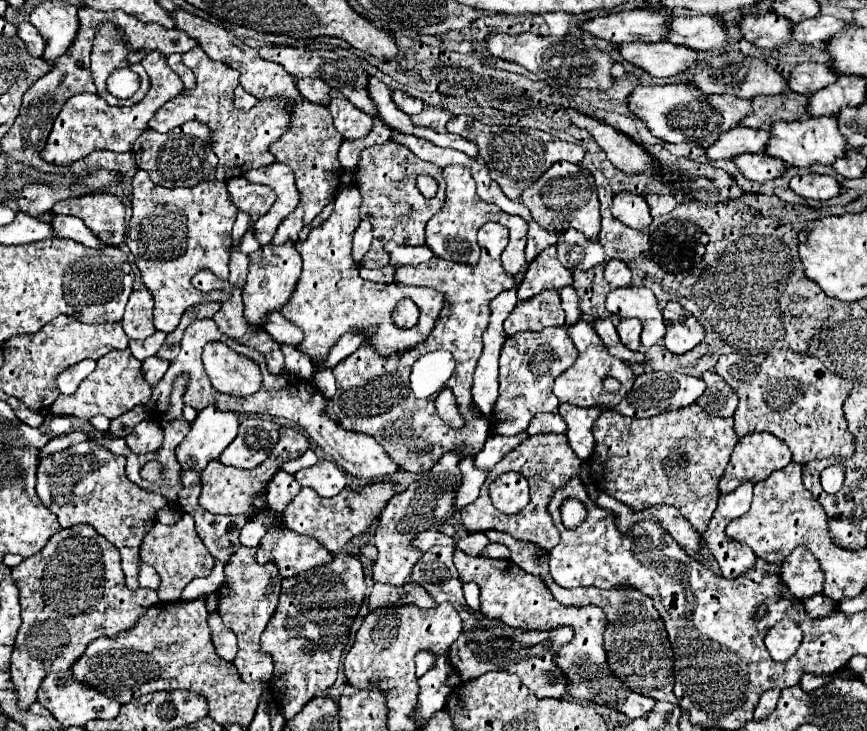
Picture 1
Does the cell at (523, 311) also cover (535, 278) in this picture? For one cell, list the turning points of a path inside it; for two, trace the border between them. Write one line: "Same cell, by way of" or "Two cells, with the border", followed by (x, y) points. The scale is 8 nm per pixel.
Two cells, with the border (519, 299), (531, 298), (533, 295), (539, 294), (541, 291), (547, 289), (554, 289), (558, 291)

